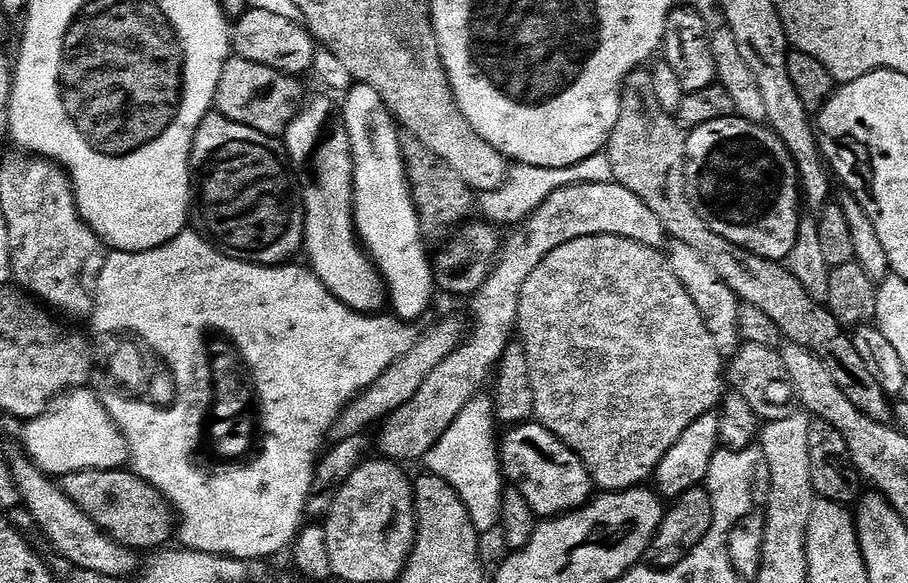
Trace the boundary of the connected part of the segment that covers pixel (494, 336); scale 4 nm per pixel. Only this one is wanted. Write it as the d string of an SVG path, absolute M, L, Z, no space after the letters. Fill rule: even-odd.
M615 182L610 184L575 184L562 190L554 190L538 210L531 212L526 219L511 229L509 236L502 240L500 254L492 265L492 272L483 286L471 297L472 312L476 321L470 324L464 343L460 344L418 386L418 394L410 398L399 410L383 421L384 430L380 434L379 455L385 460L405 462L404 460L423 461L434 450L434 446L454 426L454 418L466 410L475 396L481 395L484 383L489 383L494 369L500 362L503 352L514 340L518 325L518 306L522 286L526 278L534 274L538 262L550 250L574 242L574 238L591 236L621 236L651 248L665 247L666 233L658 214L638 198L630 194L626 186Z

